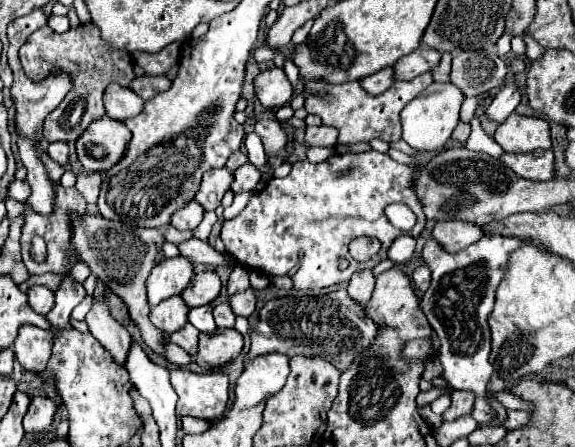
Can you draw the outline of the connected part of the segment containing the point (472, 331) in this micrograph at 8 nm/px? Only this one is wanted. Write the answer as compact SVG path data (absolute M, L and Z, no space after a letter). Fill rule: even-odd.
M430 236L428 242L422 248L422 260L432 272L430 288L424 292L420 300L420 310L428 318L428 324L436 332L440 340L440 362L444 366L444 378L452 388L468 390L470 384L482 386L488 384L494 368L490 360L486 364L472 362L464 366L452 368L450 358L462 360L462 358L478 358L490 354L490 326L488 316L494 308L496 290L506 276L506 262L510 260L510 254L518 250L522 244L532 244L536 248L548 250L542 242L534 242L530 238L510 238L510 236L482 236L478 242L470 244L466 250L460 250L458 254L450 254L434 242ZM486 374L486 378L484 378Z

